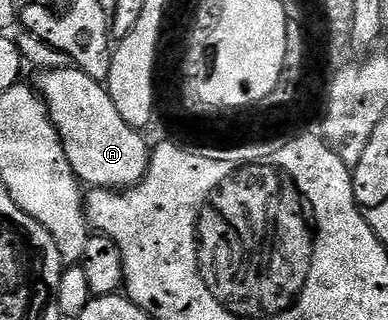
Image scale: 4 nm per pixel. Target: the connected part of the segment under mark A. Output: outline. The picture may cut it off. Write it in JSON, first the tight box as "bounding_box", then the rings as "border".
{"bounding_box":[38,65,150,189],"border":[[[67,65],[68,67],[60,67],[57,71],[44,71],[40,75],[40,83],[38,82],[38,94],[43,99],[46,106],[48,106],[48,115],[52,118],[52,124],[56,126],[56,132],[60,134],[60,139],[64,142],[66,149],[66,157],[70,161],[70,165],[74,169],[76,178],[80,180],[81,184],[87,185],[92,189],[127,189],[134,186],[135,183],[140,182],[148,171],[148,157],[150,154],[150,143],[143,139],[141,132],[135,127],[126,125],[126,121],[122,121],[122,113],[118,113],[118,109],[114,109],[114,101],[110,97],[107,86],[101,80],[90,77],[81,71],[75,65]]]}

